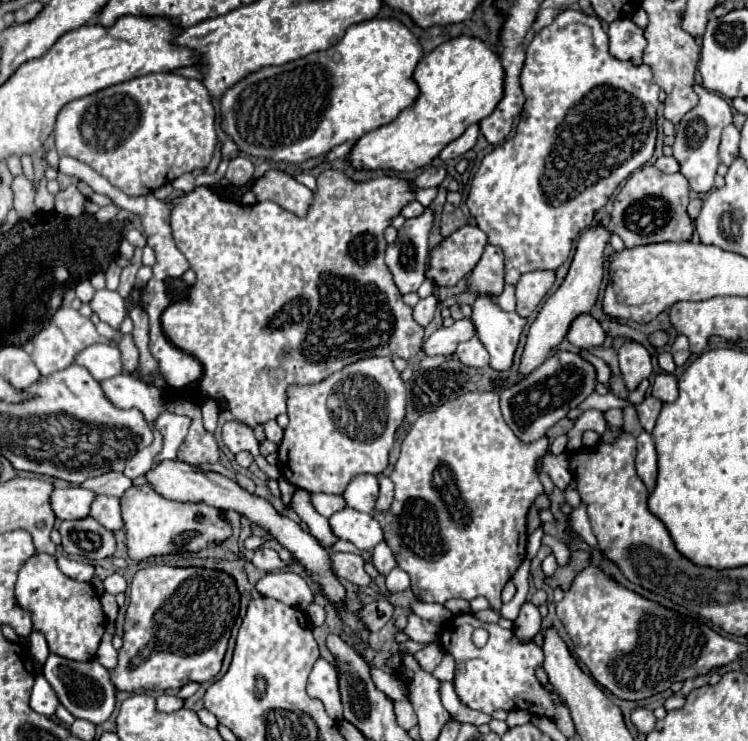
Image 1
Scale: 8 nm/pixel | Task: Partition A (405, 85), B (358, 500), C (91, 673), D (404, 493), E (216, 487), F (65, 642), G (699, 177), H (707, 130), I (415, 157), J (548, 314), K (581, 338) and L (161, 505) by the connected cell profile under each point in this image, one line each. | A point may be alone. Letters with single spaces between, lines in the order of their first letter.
A
B
C
D
E
F
G H
I
J
K
L

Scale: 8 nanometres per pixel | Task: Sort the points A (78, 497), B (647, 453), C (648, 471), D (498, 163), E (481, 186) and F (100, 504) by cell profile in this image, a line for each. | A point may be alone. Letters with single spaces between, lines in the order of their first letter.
A
B C
D E
F

